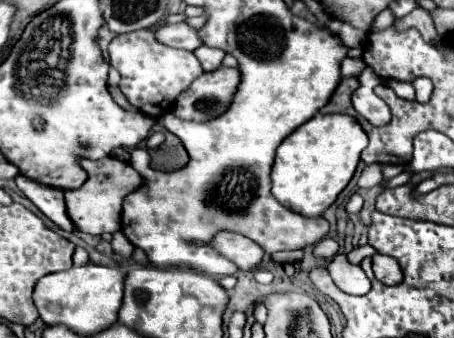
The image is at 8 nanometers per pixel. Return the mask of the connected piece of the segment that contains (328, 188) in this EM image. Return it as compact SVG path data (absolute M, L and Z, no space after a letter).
M316 113L278 147L272 167L272 195L278 203L300 215L320 217L350 183L366 145L368 137L354 117Z

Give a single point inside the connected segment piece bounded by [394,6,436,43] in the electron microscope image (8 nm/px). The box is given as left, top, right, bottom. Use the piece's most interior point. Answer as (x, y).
(420, 18)

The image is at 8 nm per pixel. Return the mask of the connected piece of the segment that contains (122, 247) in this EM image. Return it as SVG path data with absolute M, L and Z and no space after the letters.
M122 231L114 233L114 239L112 239L112 249L114 249L118 255L122 255L122 257L130 257L130 255L132 255L132 251L134 251L132 243L130 243L130 241L122 235Z

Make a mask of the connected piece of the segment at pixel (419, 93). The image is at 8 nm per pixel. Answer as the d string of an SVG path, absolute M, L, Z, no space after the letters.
M418 77L412 85L416 89L416 101L426 103L430 99L430 93L432 93L432 81L426 77Z

